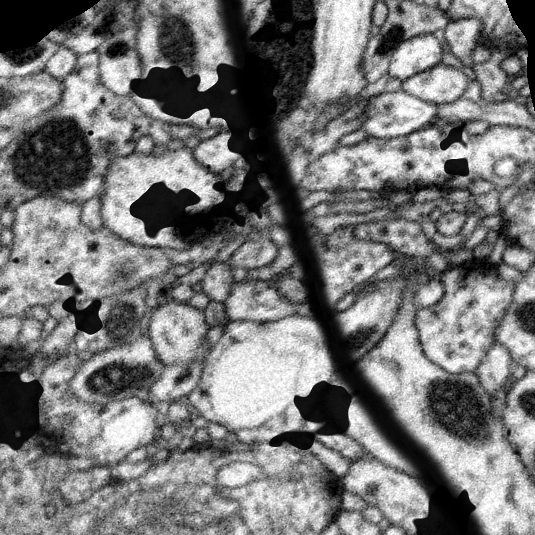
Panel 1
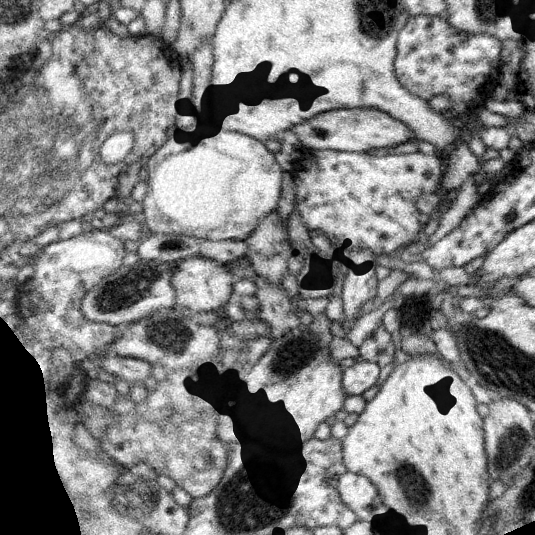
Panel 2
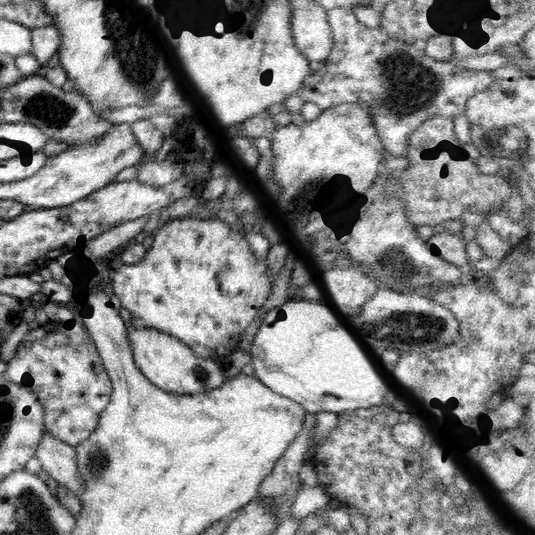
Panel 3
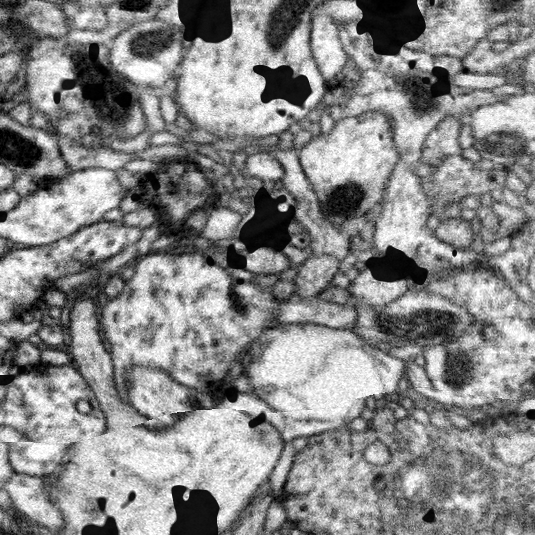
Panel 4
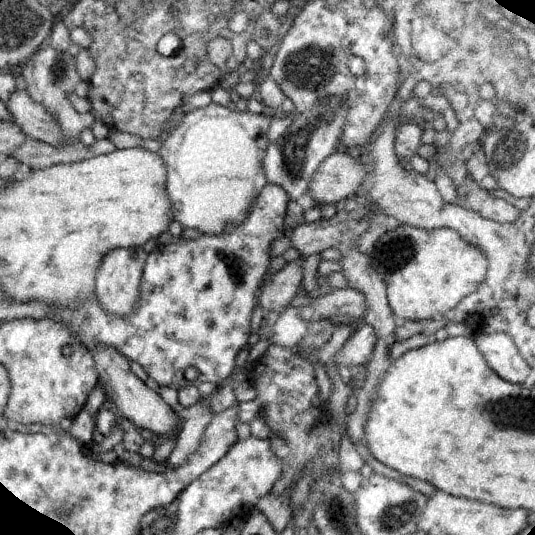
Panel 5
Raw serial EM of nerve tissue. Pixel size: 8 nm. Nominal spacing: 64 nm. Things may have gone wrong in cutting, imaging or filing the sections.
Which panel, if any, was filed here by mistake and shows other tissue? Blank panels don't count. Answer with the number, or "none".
none

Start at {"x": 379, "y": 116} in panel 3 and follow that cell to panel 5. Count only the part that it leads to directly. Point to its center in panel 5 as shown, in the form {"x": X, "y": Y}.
{"x": 497, "y": 306}

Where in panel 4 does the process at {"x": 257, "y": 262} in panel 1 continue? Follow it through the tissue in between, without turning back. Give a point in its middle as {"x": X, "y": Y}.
{"x": 264, "y": 261}

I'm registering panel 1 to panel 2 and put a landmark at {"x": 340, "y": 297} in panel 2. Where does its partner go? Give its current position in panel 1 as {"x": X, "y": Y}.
{"x": 268, "y": 220}

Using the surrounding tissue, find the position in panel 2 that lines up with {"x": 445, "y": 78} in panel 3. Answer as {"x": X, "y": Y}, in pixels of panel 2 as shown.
{"x": 219, "y": 529}

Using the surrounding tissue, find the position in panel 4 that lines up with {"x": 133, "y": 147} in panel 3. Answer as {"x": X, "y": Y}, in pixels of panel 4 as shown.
{"x": 111, "y": 190}

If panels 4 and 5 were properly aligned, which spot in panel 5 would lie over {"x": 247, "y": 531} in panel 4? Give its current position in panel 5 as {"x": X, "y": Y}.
{"x": 64, "y": 139}

